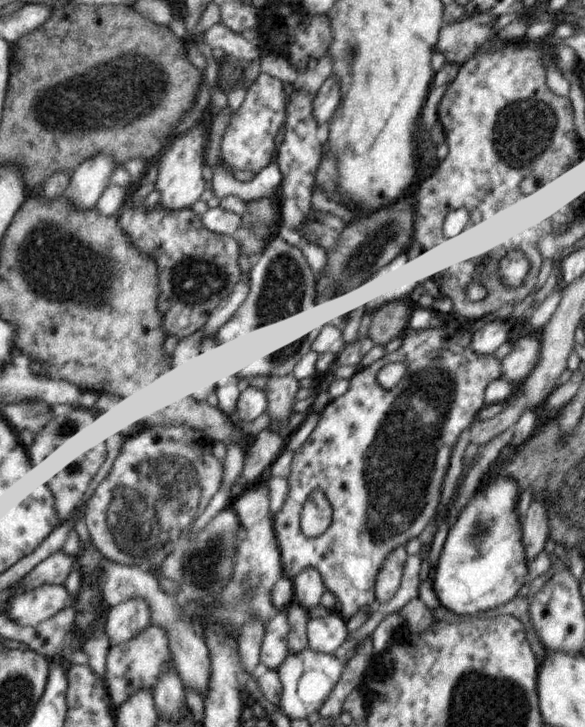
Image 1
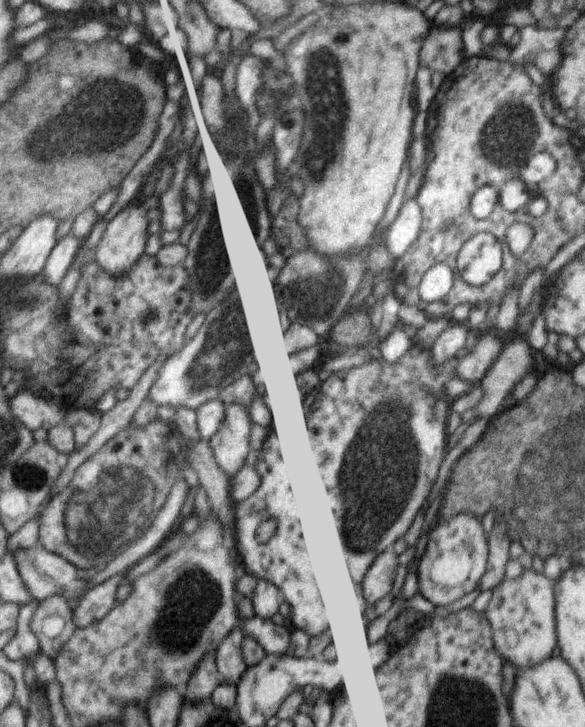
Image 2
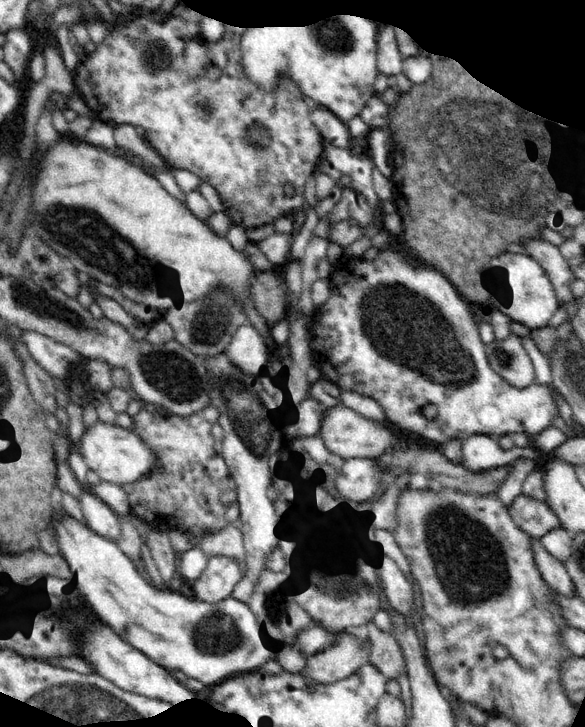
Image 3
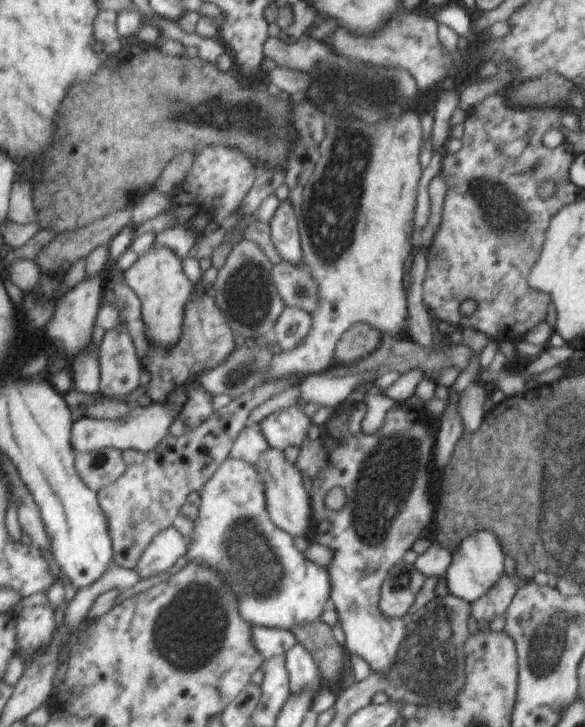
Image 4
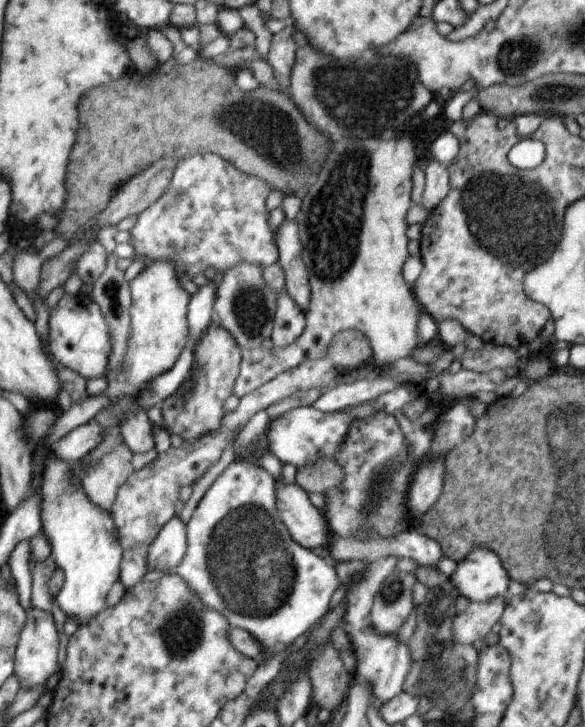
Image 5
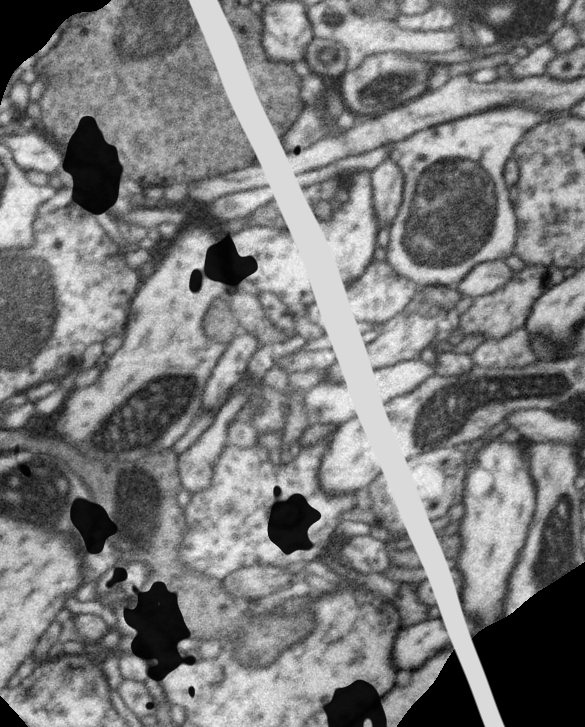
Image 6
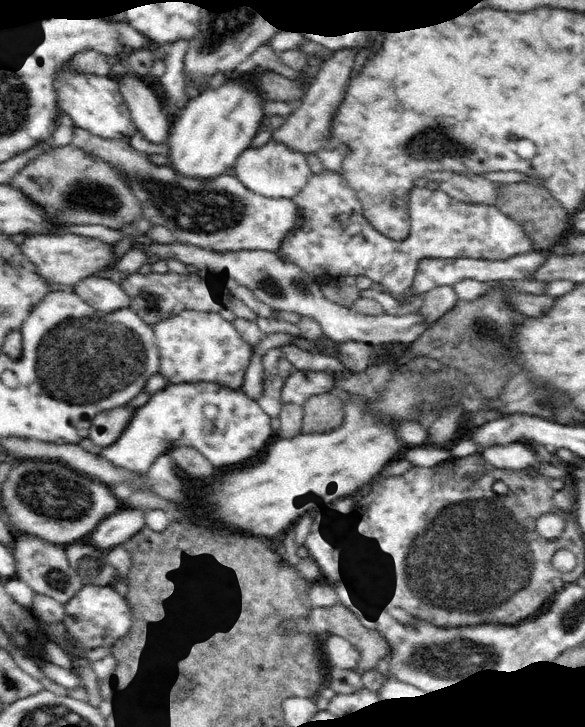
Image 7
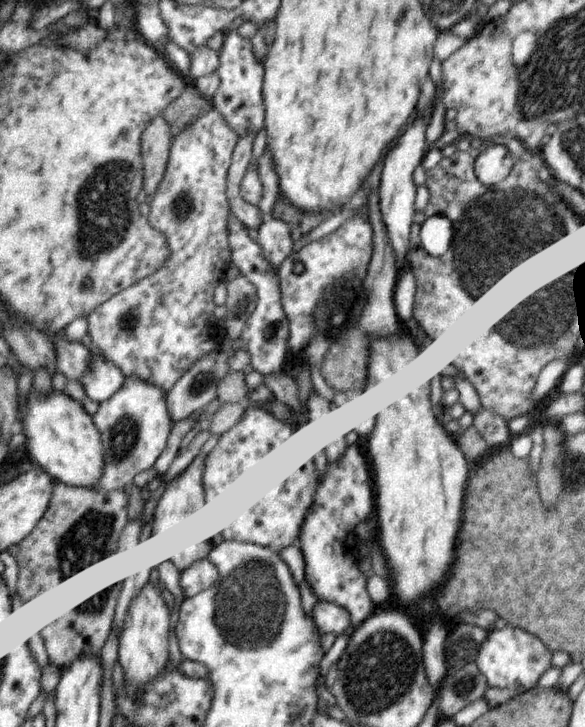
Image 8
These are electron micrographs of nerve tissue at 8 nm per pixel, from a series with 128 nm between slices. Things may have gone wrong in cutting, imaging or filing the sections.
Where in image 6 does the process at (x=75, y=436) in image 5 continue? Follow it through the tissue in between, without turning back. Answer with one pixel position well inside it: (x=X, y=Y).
(x=539, y=423)

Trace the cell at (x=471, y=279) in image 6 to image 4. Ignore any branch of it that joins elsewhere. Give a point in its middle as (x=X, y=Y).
(x=169, y=548)

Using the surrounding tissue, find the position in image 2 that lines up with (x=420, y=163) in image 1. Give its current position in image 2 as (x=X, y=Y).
(x=401, y=175)

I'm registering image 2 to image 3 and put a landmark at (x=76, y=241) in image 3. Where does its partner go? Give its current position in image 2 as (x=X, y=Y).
(x=309, y=139)

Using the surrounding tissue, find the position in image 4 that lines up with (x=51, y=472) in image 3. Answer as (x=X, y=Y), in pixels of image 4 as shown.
(x=116, y=204)

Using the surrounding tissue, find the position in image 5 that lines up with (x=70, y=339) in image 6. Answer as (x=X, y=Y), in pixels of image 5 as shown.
(x=446, y=243)

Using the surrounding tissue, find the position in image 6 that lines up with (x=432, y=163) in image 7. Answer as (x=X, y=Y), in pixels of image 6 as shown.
(x=290, y=586)

